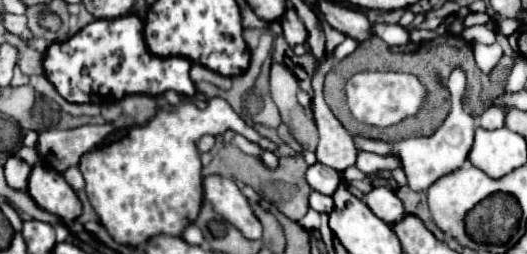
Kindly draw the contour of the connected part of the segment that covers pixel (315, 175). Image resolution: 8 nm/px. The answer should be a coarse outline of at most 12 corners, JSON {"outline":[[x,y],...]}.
{"outline":[[316,163],[308,169],[310,187],[334,195],[340,173]]}

